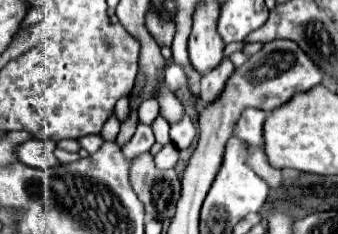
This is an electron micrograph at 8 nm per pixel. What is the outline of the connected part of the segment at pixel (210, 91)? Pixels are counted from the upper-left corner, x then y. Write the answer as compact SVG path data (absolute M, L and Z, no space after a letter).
M224 57L224 63L220 63L220 67L214 67L212 71L208 71L208 75L202 75L202 81L200 81L200 97L204 101L204 105L212 103L220 91L224 89L228 77L232 75L234 71L234 65L228 57Z

